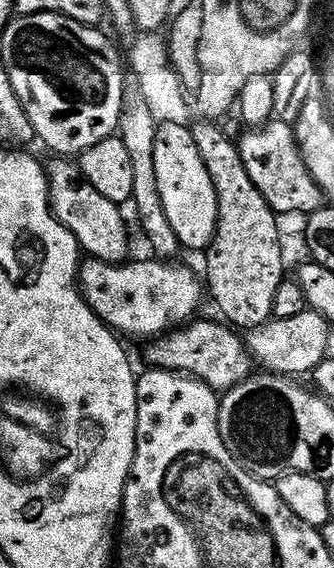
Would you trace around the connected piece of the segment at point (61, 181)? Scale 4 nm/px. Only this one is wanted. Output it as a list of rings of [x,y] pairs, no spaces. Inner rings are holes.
[[[54,156],[53,162],[45,165],[45,173],[49,178],[49,205],[53,213],[68,227],[75,242],[90,258],[109,261],[119,265],[130,260],[129,229],[125,226],[122,206],[111,203],[111,199],[99,195],[91,183],[83,175],[80,164]]]

